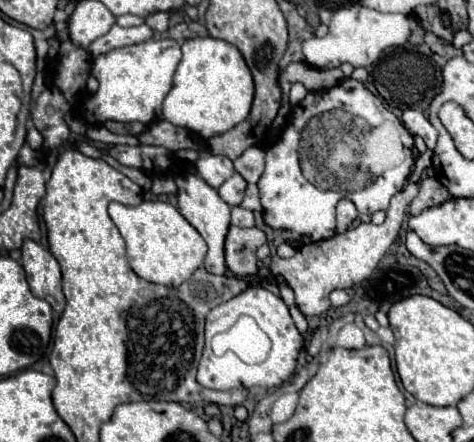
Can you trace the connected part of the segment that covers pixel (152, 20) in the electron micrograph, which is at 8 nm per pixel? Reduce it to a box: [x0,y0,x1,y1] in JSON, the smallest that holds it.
[145,11,171,31]

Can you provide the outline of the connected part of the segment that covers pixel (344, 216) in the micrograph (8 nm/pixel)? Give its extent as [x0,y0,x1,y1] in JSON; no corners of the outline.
[337,199,357,233]

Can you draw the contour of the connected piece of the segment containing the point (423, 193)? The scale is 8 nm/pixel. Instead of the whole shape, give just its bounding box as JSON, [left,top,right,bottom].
[409,177,451,215]

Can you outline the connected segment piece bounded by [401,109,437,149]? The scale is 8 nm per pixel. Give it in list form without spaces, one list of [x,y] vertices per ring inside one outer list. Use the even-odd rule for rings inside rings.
[[[405,109],[401,119],[403,119],[405,127],[407,127],[413,135],[419,135],[419,137],[425,139],[427,149],[433,149],[433,147],[435,147],[435,143],[437,143],[437,131],[435,131],[435,127],[429,123],[429,119],[425,119],[425,115],[423,115],[421,111]]]

